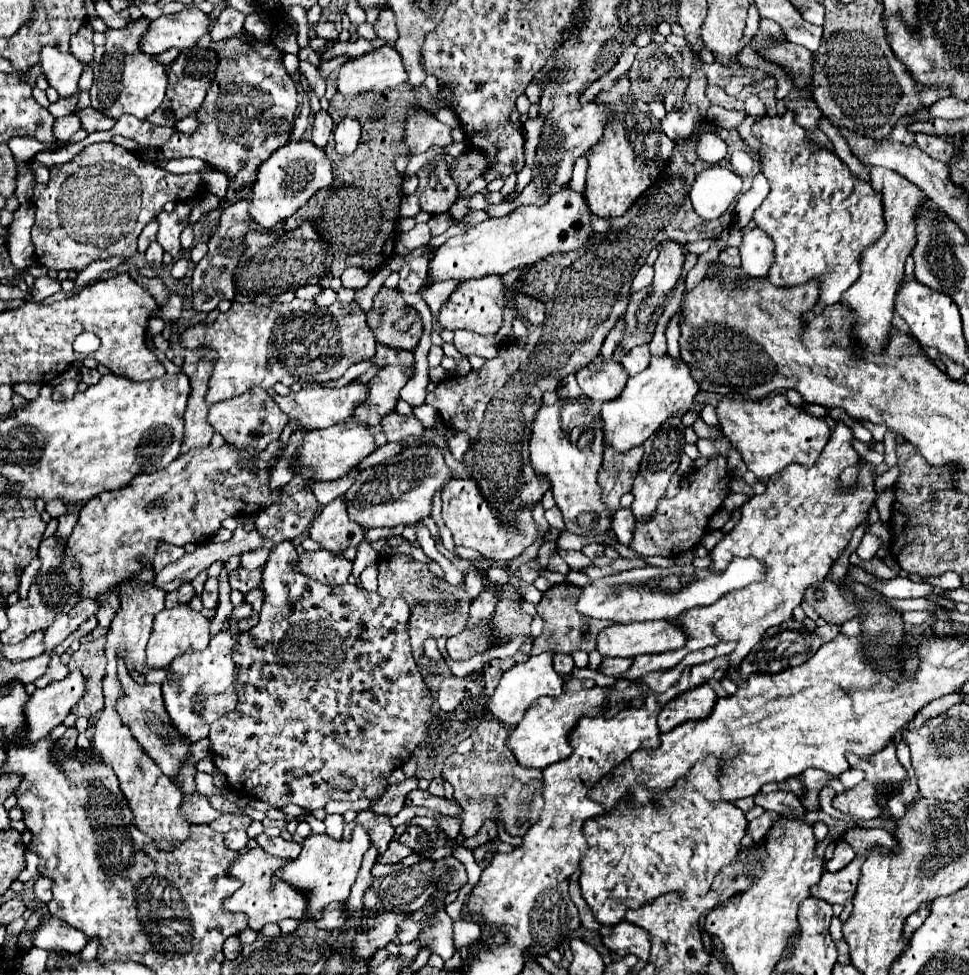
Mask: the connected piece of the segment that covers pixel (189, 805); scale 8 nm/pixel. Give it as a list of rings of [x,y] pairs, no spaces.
[[[199,793],[185,795],[185,805],[181,805],[181,813],[185,813],[185,819],[193,825],[207,825],[219,817],[219,811],[215,811],[207,797]]]

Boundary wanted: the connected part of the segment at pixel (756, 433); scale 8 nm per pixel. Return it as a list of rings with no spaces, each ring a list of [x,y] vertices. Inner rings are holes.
[[[775,393],[757,401],[721,399],[717,405],[717,415],[723,435],[741,451],[747,469],[759,479],[771,477],[791,463],[811,467],[831,435],[825,419],[813,417],[803,409],[793,407],[783,393]]]

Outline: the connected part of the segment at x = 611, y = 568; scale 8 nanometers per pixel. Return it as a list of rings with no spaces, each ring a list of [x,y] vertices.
[[[599,557],[599,559],[593,559],[589,567],[583,569],[583,573],[589,577],[589,579],[599,579],[603,575],[615,575],[619,571],[629,571],[633,567],[643,567],[647,563],[643,563],[641,559],[609,559],[609,557]]]

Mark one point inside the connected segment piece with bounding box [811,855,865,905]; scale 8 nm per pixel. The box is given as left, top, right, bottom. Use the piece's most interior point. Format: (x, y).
(839, 887)

